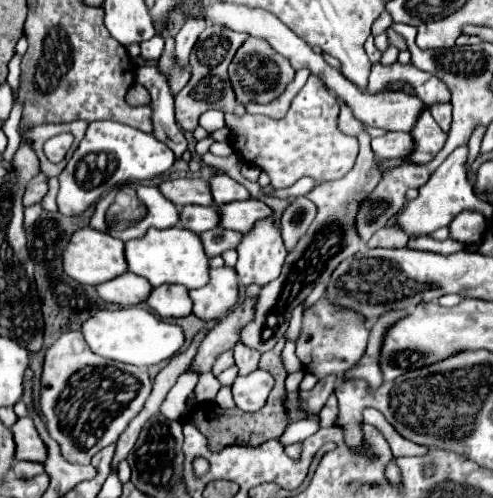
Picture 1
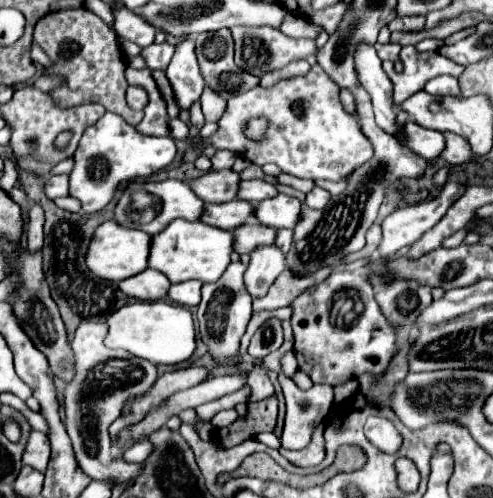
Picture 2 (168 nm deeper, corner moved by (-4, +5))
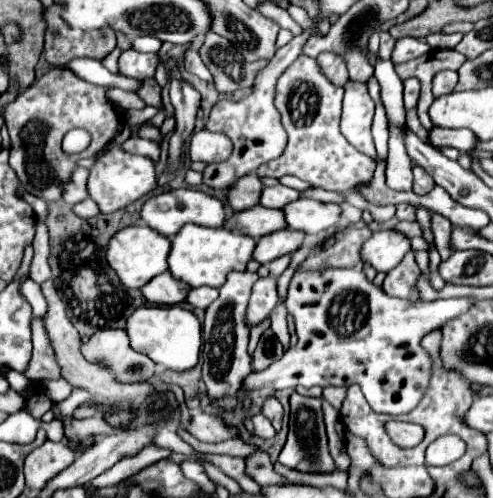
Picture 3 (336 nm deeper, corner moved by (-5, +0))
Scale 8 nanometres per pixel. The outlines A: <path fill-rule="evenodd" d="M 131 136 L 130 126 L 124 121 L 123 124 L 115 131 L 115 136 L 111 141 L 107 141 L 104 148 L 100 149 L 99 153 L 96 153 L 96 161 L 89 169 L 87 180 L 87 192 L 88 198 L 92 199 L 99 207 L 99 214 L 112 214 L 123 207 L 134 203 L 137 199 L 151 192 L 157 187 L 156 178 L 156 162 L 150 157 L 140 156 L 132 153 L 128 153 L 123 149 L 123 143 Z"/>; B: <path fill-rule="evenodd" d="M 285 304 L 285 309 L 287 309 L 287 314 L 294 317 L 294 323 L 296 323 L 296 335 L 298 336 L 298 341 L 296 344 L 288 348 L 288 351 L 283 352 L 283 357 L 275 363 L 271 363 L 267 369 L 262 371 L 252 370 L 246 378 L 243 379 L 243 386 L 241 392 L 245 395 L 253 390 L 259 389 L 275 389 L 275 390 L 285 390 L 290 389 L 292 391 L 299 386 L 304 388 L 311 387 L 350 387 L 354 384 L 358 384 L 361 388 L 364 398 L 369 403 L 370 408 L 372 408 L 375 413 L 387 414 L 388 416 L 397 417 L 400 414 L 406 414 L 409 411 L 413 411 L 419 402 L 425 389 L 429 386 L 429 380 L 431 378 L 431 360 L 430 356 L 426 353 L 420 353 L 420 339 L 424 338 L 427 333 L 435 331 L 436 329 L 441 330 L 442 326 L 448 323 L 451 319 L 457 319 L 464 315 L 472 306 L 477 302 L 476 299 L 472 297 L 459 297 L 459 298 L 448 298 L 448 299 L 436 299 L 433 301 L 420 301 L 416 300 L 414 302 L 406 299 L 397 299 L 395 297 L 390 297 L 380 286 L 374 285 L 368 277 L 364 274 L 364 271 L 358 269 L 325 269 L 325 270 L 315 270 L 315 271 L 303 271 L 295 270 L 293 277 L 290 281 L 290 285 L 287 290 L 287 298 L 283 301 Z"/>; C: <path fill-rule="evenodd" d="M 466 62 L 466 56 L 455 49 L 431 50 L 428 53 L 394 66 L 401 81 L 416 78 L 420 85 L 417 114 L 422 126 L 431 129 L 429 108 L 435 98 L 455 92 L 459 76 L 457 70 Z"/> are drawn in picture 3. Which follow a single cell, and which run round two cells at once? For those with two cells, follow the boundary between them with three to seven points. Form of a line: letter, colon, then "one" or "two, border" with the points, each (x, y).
A: one
B: one
C: two, border (456, 71), (451, 69), (440, 70), (432, 78), (430, 90), (435, 97)

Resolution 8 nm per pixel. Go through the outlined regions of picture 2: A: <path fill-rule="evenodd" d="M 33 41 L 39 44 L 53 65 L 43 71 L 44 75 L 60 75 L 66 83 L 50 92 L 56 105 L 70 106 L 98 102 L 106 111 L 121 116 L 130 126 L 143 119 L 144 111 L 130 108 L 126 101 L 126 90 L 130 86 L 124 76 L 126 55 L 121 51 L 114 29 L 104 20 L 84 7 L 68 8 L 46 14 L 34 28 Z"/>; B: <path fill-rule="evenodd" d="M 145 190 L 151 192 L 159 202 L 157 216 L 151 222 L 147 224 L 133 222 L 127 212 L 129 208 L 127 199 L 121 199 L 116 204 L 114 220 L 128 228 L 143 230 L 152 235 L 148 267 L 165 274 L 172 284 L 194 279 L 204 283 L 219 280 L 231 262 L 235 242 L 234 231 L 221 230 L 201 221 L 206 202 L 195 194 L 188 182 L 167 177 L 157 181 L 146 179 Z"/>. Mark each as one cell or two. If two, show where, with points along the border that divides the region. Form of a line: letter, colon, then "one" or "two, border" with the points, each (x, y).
A: one
B: two, border (200, 219), (173, 219), (161, 231), (152, 236)

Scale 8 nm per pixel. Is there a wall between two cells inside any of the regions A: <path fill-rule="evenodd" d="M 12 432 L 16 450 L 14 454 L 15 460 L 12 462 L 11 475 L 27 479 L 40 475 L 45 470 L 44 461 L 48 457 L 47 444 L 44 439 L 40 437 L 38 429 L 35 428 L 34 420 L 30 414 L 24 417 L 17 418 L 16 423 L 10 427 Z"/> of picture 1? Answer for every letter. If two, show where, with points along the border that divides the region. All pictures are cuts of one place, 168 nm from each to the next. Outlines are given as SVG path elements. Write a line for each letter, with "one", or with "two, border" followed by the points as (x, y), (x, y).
A: two, border (15, 459), (37, 460), (43, 463)

